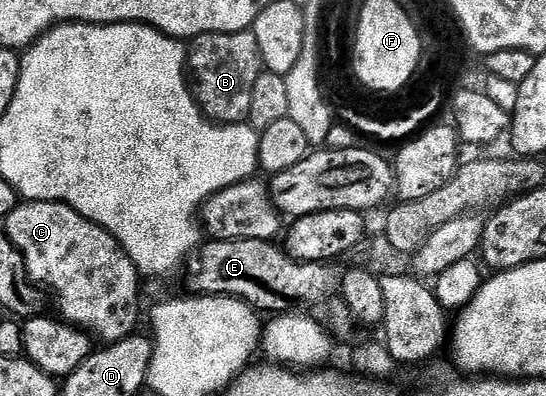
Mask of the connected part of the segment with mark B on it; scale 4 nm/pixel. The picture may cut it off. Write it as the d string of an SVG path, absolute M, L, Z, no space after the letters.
M252 30L243 32L208 32L193 37L187 48L187 79L193 89L193 98L210 120L219 124L240 124L248 121L251 110L251 94L255 82L263 70L259 42L255 42Z

